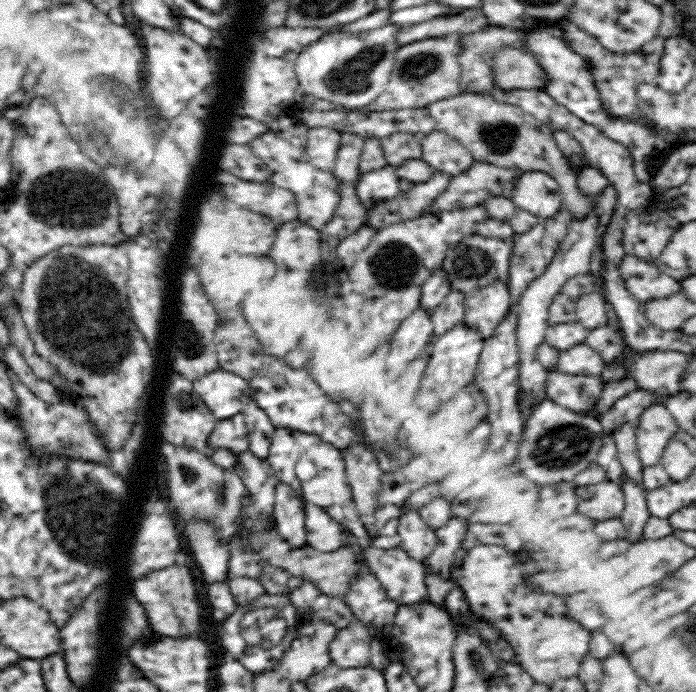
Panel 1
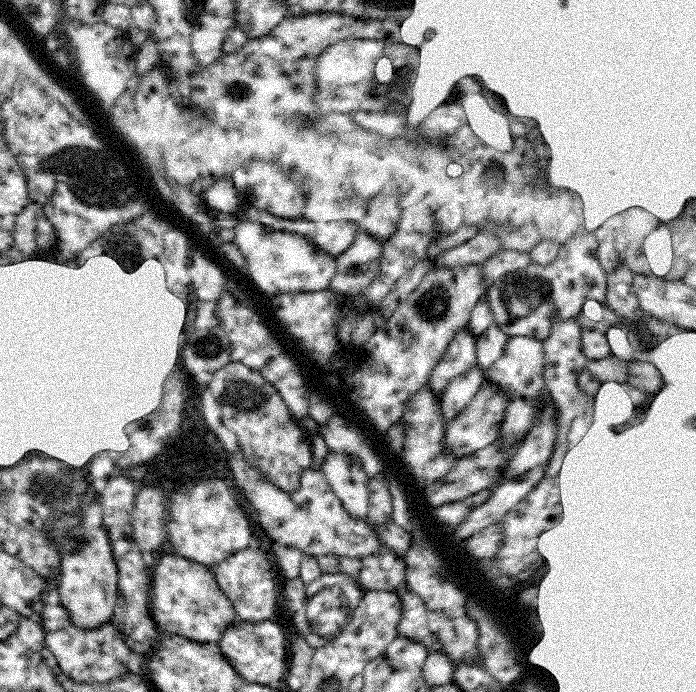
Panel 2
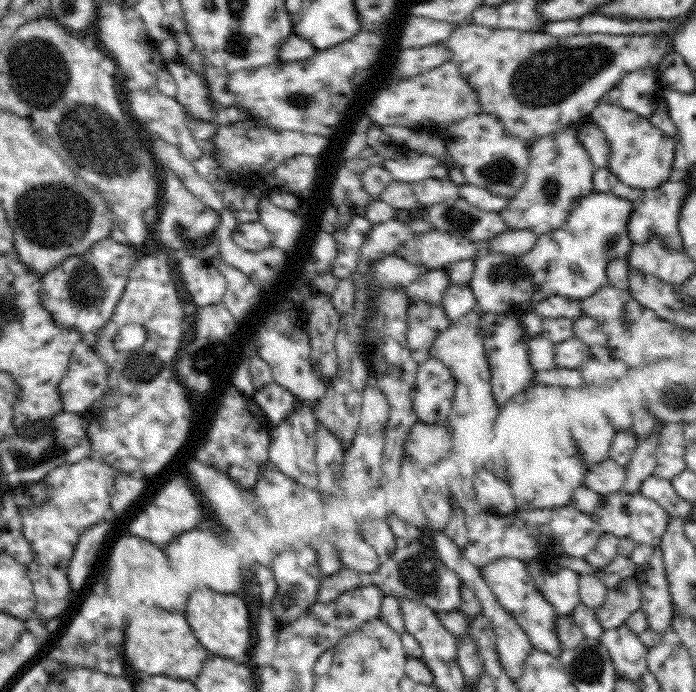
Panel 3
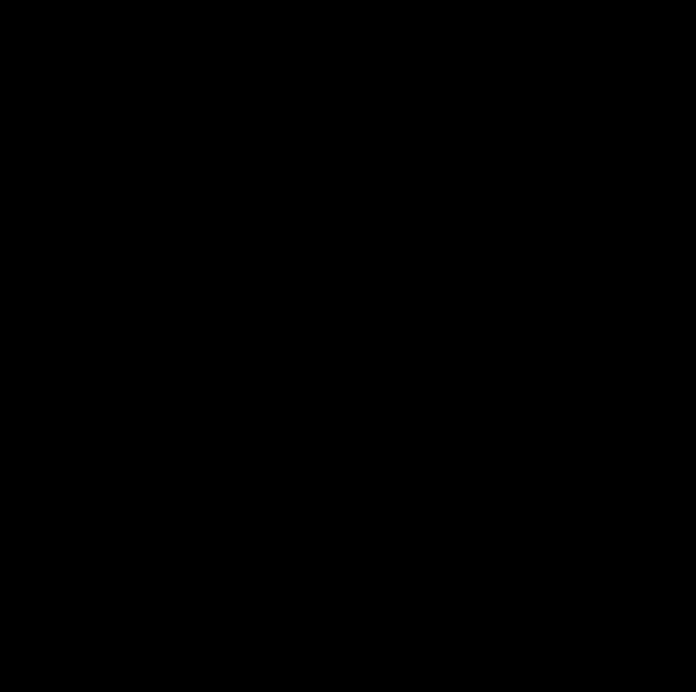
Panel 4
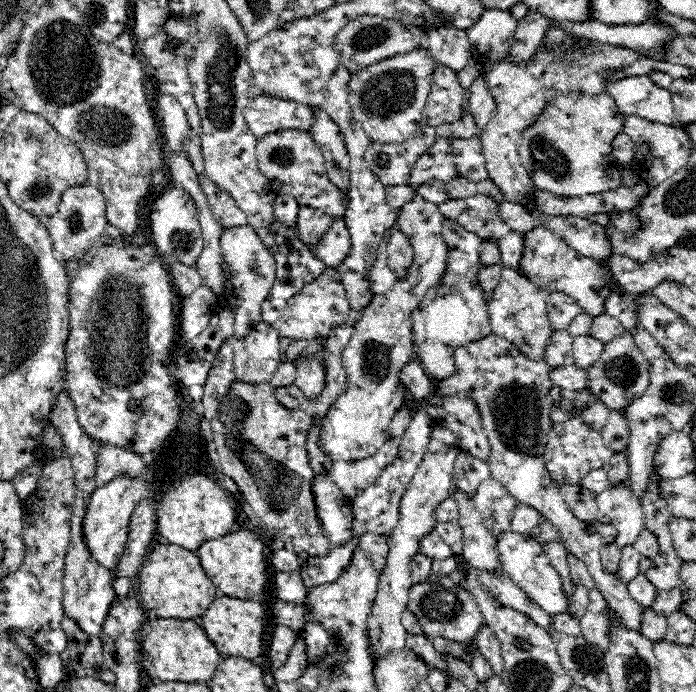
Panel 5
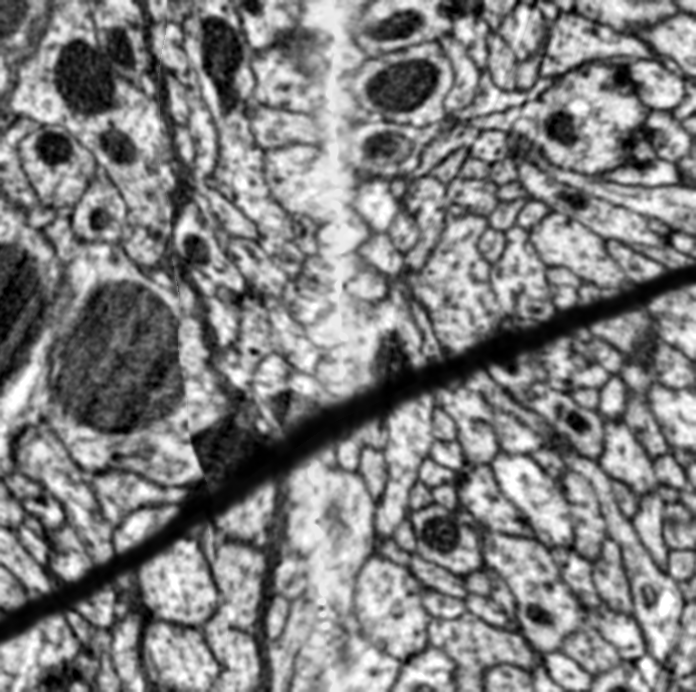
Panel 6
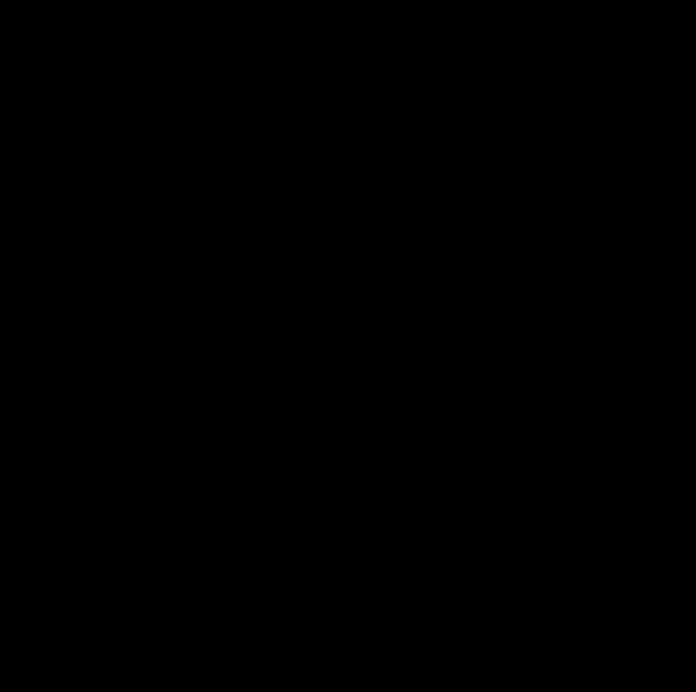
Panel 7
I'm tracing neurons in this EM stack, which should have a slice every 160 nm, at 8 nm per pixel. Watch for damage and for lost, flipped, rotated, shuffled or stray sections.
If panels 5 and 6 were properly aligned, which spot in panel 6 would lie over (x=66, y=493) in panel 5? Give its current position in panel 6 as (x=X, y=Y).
(x=76, y=548)

